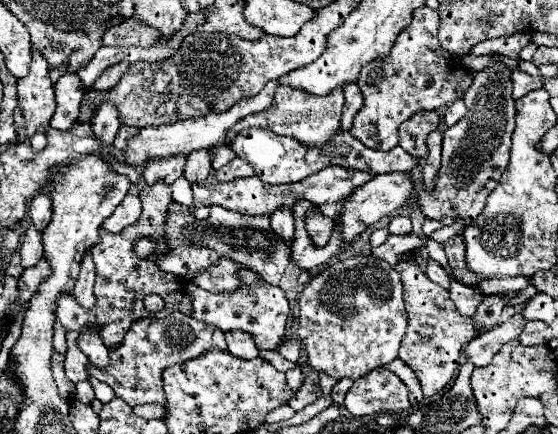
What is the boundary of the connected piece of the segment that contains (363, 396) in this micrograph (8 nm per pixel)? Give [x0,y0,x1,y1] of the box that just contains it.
[344,368,410,416]

